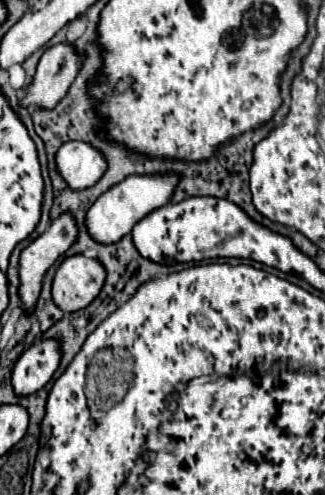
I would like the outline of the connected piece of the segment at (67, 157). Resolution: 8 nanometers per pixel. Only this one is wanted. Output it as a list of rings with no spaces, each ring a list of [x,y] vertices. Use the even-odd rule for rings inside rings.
[[[65,142],[55,154],[57,172],[73,190],[85,190],[93,186],[103,172],[107,170],[107,162],[101,152],[91,148],[91,144],[83,142]]]

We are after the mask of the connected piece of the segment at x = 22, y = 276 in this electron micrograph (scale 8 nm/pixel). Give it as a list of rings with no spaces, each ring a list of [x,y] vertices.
[[[63,214],[63,216],[59,216],[59,220],[53,220],[51,226],[21,252],[21,256],[19,256],[19,290],[17,290],[17,294],[19,294],[19,300],[21,300],[23,312],[31,314],[35,310],[35,304],[37,304],[39,292],[41,292],[41,284],[43,284],[43,278],[45,278],[49,266],[53,266],[53,262],[69,250],[69,246],[75,242],[75,236],[77,236],[75,220],[71,220],[71,216],[67,216],[67,214]]]

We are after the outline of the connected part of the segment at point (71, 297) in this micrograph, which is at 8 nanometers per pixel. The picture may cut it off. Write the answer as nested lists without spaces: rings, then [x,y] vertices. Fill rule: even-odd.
[[[75,254],[65,258],[53,278],[53,302],[67,314],[83,310],[101,292],[107,272],[99,260]]]

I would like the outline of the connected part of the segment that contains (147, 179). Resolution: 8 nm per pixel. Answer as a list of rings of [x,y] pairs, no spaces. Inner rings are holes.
[[[127,176],[127,180],[109,188],[85,214],[85,226],[89,236],[99,244],[115,244],[123,236],[131,234],[133,226],[151,214],[153,210],[165,206],[175,190],[175,176]]]

